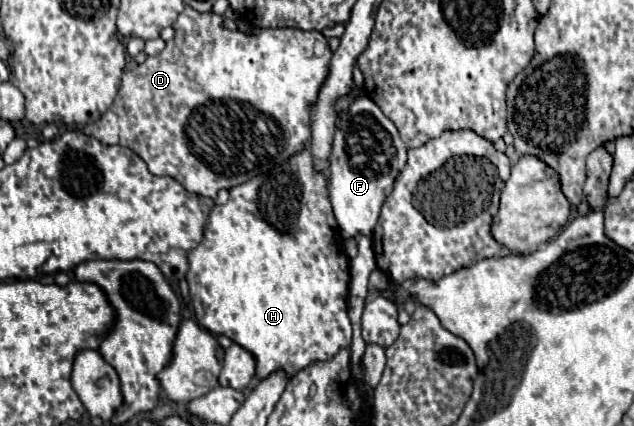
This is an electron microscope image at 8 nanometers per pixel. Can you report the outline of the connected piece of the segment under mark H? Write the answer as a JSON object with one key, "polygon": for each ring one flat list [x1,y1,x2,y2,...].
{"polygon":[[306,143,298,153,294,153,290,159,284,161,284,165,276,167,270,175,258,175,242,185,236,185,230,189,230,199,226,205,214,205,208,217,208,223,204,227,204,237,192,253,188,253,190,269,186,273,186,281,190,287,190,299,194,307,194,315,198,323,208,329,214,335,226,335,234,343,242,345,256,357,256,379,264,379,268,373,274,373,276,369,284,369,288,377,294,377,304,365,310,365,312,361,328,361,328,357,334,357,338,349,350,347,352,343,352,325,348,319,348,265,350,261,336,245,338,239,338,225,336,217,332,213,332,205,328,199,328,179,326,171,314,169,314,159,310,153,310,143]]}

